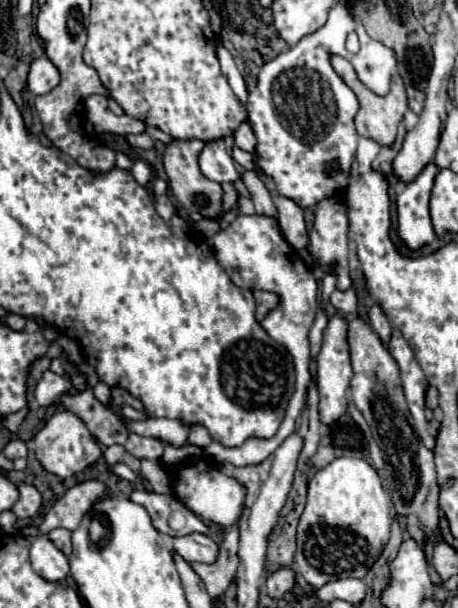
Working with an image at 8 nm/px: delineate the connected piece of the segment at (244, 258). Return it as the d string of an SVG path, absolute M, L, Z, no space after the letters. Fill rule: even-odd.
M237 214L235 220L225 230L219 230L213 238L209 238L207 244L235 286L247 288L247 290L275 292L281 298L279 306L267 314L267 318L265 318L267 324L261 324L261 326L275 342L281 342L291 352L291 356L295 360L295 374L297 374L295 392L289 400L289 406L287 406L285 418L279 426L279 432L271 440L249 438L243 442L243 446L237 446L237 448L225 448L219 442L211 442L205 448L205 456L213 458L217 464L229 462L239 468L241 466L255 466L255 464L261 464L269 454L273 454L273 450L277 450L283 444L283 440L295 430L295 420L305 406L307 384L311 380L311 374L309 374L311 358L309 358L307 334L309 334L309 328L311 328L315 314L317 314L317 280L315 280L311 268L299 256L299 252L293 250L293 246L289 246L289 242L285 242L285 238L281 234L281 226L273 216Z

